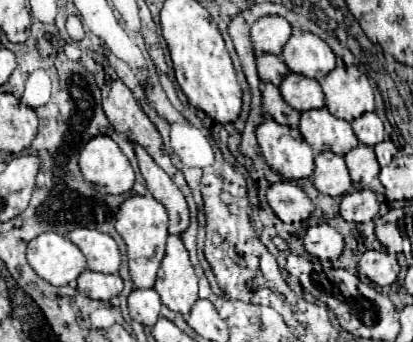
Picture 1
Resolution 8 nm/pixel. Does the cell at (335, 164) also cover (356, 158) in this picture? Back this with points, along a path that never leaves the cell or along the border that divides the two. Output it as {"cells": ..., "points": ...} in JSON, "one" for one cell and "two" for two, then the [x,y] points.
{"cells":"two","points":[[344,156],[345,163],[347,164],[352,179],[352,186],[354,188]]}

